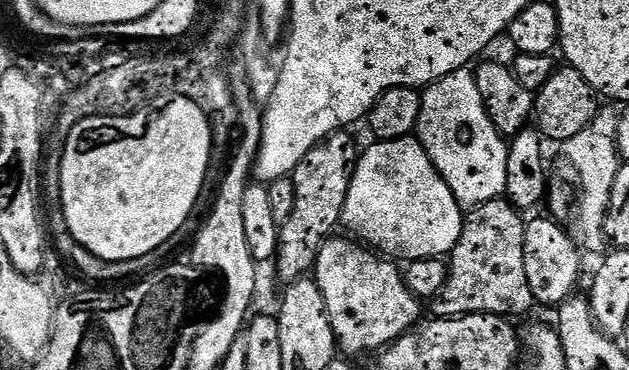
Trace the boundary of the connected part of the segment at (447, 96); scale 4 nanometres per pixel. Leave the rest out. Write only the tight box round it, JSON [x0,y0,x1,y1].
[416,67,510,209]

